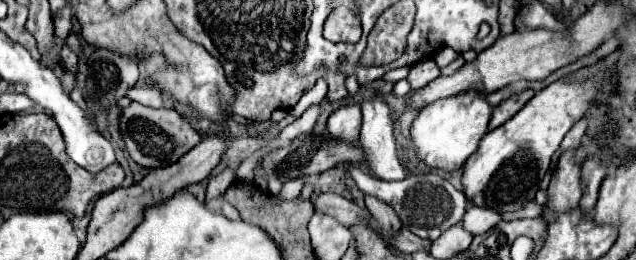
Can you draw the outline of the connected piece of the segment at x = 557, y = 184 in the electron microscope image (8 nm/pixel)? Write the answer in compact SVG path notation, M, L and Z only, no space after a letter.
M577 148L563 152L561 158L559 158L559 162L557 162L557 170L553 172L551 184L547 188L549 206L541 214L543 220L547 220L549 208L555 208L555 210L571 210L581 200L581 194L583 194L581 162L575 160L575 152L577 152Z

